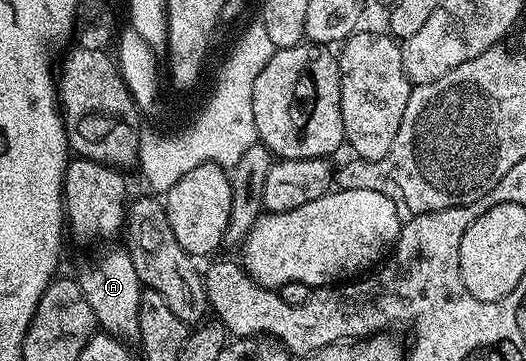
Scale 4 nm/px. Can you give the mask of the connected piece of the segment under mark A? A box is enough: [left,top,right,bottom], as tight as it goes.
[78,248,142,343]

